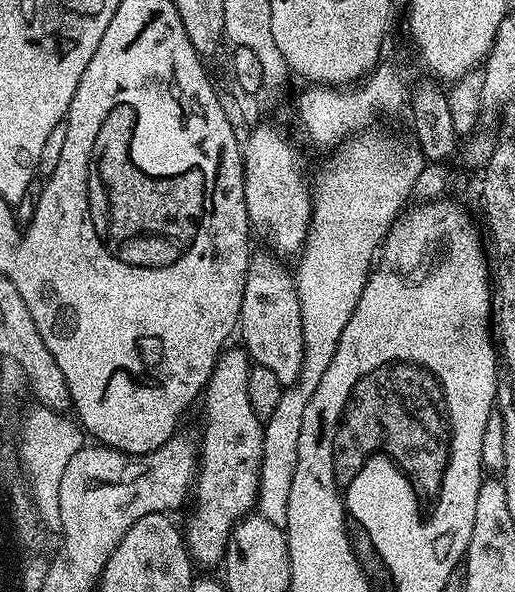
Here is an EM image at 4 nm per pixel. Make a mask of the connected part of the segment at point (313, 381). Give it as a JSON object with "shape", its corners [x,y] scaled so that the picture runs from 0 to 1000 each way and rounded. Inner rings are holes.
{"shape":[[[703,223],[672,233],[645,255],[649,260],[633,270],[631,282],[616,294],[616,302],[606,302],[604,307],[608,363],[600,373],[592,412],[575,438],[577,456],[573,449],[588,554],[588,622],[581,628],[581,642],[571,650],[548,657],[534,696],[526,696],[526,703],[513,708],[511,777],[495,856],[497,867],[509,868],[513,875],[526,878],[526,885],[548,892],[557,885],[557,845],[565,845],[565,811],[573,811],[573,784],[581,777],[581,728],[588,725],[588,696],[596,696],[596,682],[612,655],[619,655],[619,642],[627,642],[627,628],[635,628],[635,615],[643,615],[650,588],[658,588],[658,568],[666,568],[666,554],[674,554],[674,541],[682,541],[689,514],[697,514],[697,500],[728,448],[742,409],[781,356],[796,346],[792,341],[804,333],[808,306],[829,279],[829,269],[814,252],[800,245],[784,247],[748,226],[724,225]]]}

